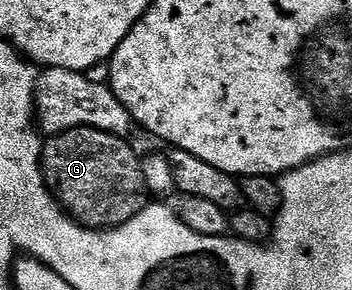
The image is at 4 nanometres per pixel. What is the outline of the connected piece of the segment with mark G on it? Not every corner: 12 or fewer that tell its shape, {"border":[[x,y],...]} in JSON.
{"border":[[98,128],[49,136],[41,171],[87,228],[151,203],[142,157]]}

